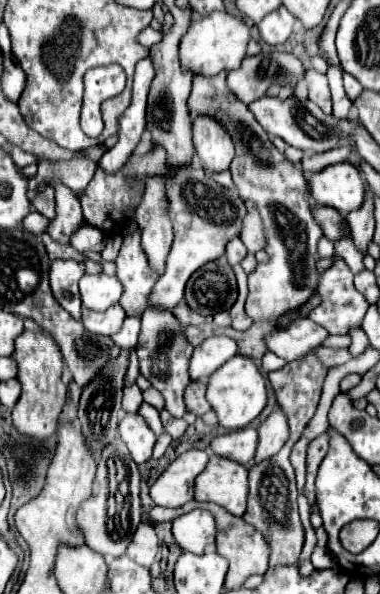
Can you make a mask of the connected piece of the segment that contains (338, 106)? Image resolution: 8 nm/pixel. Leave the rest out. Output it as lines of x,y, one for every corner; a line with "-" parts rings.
329,65
327,79
329,79
331,95
333,95
333,113
335,113
335,117
337,117
337,119
347,117
349,111
351,111
351,107
353,107
353,103
351,103
351,99
345,95
343,81
341,81
341,69

